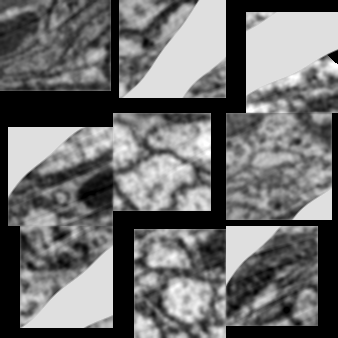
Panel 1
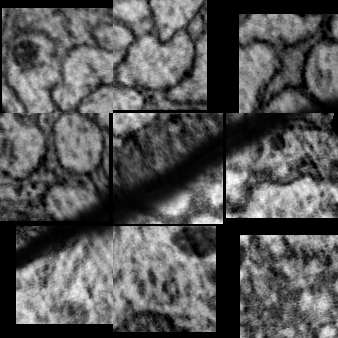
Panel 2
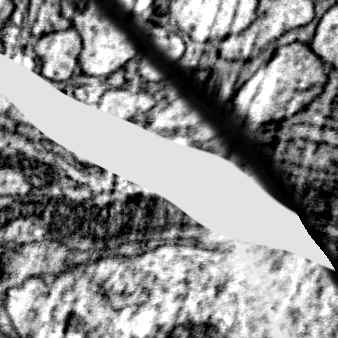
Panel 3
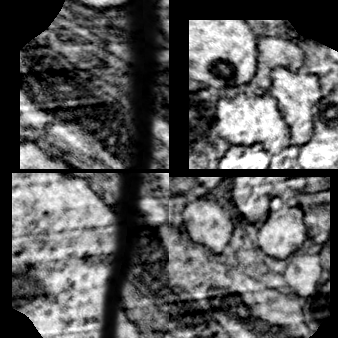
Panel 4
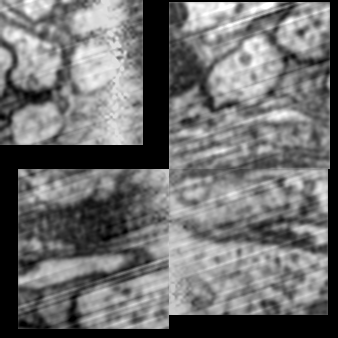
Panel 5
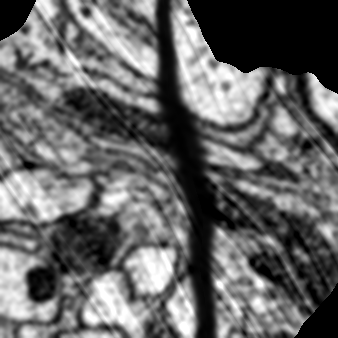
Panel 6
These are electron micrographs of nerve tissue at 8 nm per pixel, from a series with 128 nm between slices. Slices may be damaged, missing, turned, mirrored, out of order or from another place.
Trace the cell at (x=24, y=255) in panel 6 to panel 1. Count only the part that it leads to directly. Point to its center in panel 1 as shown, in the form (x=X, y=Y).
(x=151, y=185)

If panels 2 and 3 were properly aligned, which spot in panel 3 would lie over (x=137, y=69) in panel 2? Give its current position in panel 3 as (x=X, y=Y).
(x=186, y=8)

